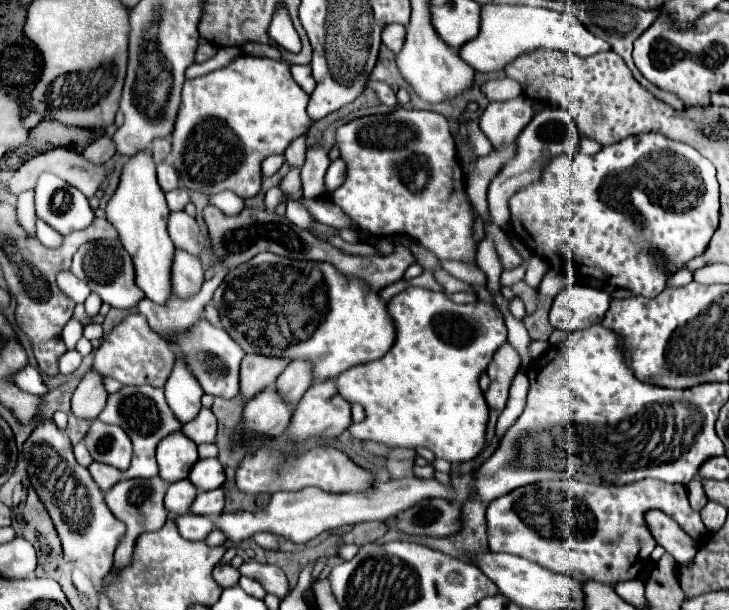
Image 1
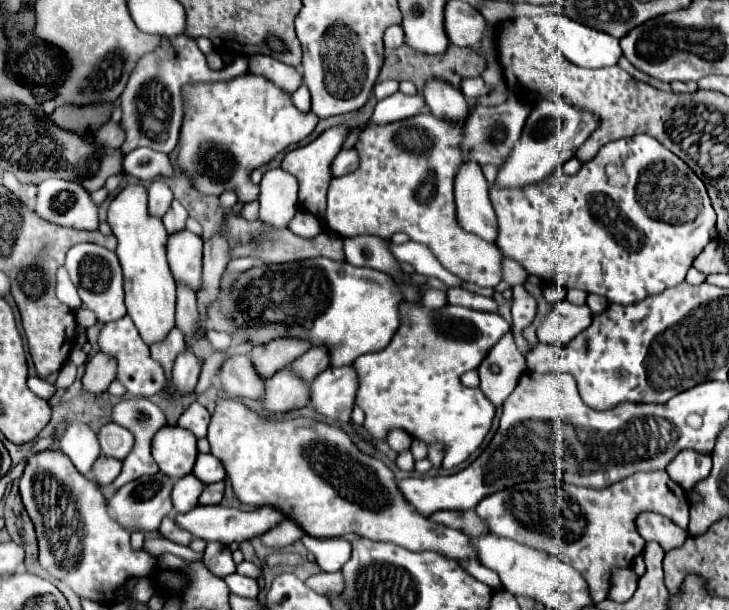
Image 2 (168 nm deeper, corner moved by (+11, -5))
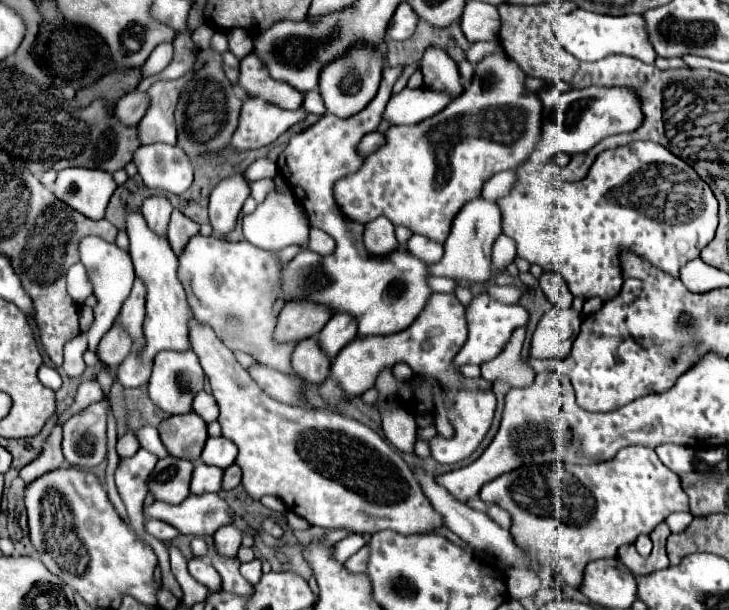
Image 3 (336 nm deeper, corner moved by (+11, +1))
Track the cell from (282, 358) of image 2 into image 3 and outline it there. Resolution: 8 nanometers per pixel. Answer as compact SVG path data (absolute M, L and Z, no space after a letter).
M286 303L278 315L274 343L298 343L316 337L330 317L330 311L314 307L314 303Z

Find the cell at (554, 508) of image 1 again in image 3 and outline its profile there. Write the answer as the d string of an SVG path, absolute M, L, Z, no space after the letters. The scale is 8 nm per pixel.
M646 447L622 449L612 461L596 465L522 467L512 473L486 483L480 499L506 509L512 517L514 541L556 567L574 589L582 587L584 567L592 559L612 557L622 545L648 535L670 513L690 511L680 477L664 467L654 449Z

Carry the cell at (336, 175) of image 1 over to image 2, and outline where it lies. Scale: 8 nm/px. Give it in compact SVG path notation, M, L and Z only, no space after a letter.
M354 147L352 149L342 149L332 163L334 177L342 177L342 175L352 173L356 169L358 169L358 153L356 153Z

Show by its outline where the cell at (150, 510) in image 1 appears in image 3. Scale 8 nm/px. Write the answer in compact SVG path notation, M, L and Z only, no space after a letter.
M160 459L156 469L148 477L148 493L154 501L182 503L188 497L188 479L192 475L194 463L184 459Z

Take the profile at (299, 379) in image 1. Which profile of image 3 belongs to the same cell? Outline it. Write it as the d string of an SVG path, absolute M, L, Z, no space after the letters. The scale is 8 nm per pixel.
M332 315L332 319L318 333L316 341L320 349L334 359L356 337L356 321L350 315Z

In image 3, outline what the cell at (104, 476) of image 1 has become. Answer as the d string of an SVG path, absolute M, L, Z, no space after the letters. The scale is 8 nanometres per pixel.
M128 431L126 435L122 435L122 437L118 439L118 443L116 443L116 453L118 453L120 459L132 457L138 449L140 449L140 445L136 443L136 437L134 437L130 431Z

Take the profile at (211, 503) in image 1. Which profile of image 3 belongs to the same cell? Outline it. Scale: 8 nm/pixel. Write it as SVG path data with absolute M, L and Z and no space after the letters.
M236 465L224 469L224 477L222 477L222 489L234 489L240 483L240 469Z

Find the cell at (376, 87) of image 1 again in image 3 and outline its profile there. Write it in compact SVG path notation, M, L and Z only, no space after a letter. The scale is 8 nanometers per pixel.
M404 87L400 93L390 97L382 113L382 119L390 121L392 125L416 125L442 111L448 103L450 95L430 91L426 87Z

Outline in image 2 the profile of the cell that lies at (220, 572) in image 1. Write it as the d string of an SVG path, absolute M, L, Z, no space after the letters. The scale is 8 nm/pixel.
M218 541L208 543L208 547L204 551L204 557L202 557L202 563L216 577L226 577L226 575L236 571L236 563L232 561L230 547L224 545L224 543L218 543Z

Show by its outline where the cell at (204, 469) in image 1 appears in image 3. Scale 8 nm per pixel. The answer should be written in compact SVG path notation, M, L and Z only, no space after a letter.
M216 437L216 439L208 439L206 445L204 445L204 451L202 451L202 461L206 465L212 465L212 463L234 463L236 459L236 447L234 443L230 443L228 439L224 437Z

